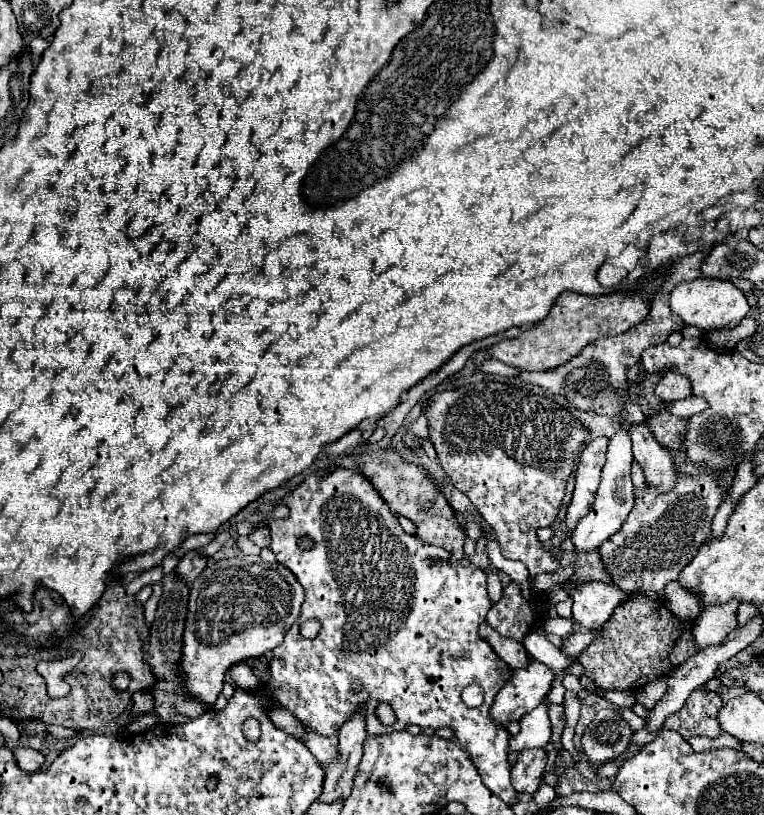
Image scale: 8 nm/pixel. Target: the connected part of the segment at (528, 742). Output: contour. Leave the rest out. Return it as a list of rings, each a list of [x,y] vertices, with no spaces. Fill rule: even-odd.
[[[540,704],[532,712],[528,712],[520,720],[520,732],[510,738],[508,744],[508,764],[514,766],[516,758],[524,748],[544,748],[544,744],[550,740],[550,718],[548,708]]]

